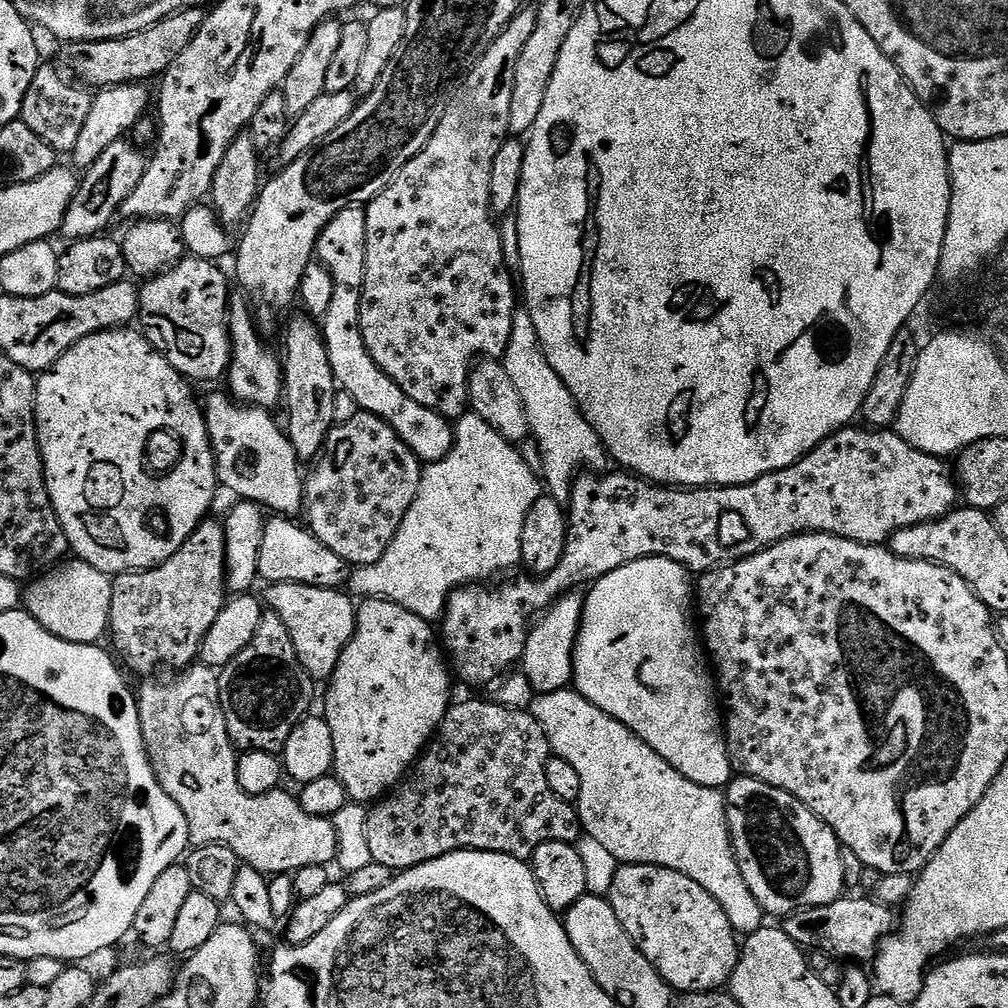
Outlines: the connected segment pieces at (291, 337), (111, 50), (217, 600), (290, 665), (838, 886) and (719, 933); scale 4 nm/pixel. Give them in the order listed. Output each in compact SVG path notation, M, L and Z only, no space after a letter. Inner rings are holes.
M299 314L288 324L288 337L284 340L282 367L284 369L284 395L282 408L288 411L286 431L288 441L294 446L301 461L315 461L331 434L334 418L334 398L337 394L334 370L330 370L330 358L326 354L321 325L307 314Z
M183 8L172 16L154 22L154 26L146 26L146 30L138 30L122 38L64 44L61 47L59 67L92 90L123 84L144 84L152 79L155 81L163 77L164 71L170 66L174 66L178 54L182 54L182 50L190 46L194 34L198 34L206 15L205 9L202 8Z
M205 518L203 522L194 530L194 534L190 534L190 538L186 538L186 542L182 542L182 546L177 550L173 556L166 558L166 562L156 565L155 568L145 568L138 572L122 572L119 573L112 580L113 598L110 602L110 612L108 618L108 628L110 629L110 636L112 634L112 644L116 647L115 655L122 661L124 659L123 667L129 673L137 672L140 678L148 678L160 668L160 664L165 664L166 667L172 668L168 670L183 670L195 663L197 663L200 647L206 638L206 634L210 630L210 626L214 626L214 618L218 618L220 611L224 609L226 603L226 589L224 586L224 563L226 562L226 544L224 525L219 519Z
M271 610L265 611L262 622L258 626L258 634L254 634L254 638L250 642L250 646L246 646L246 650L242 650L242 654L238 654L236 660L231 660L224 668L219 669L220 678L220 705L222 706L222 714L226 718L226 730L228 738L240 752L253 752L254 750L262 750L263 752L283 753L290 734L300 724L300 721L309 715L308 707L312 704L312 687L314 681L312 677L306 674L306 670L298 662L298 654L294 650L294 642L290 642L290 630L286 630L285 624L278 613Z
M736 776L726 789L726 799L732 849L738 858L742 878L746 878L750 894L758 898L769 917L783 918L803 908L826 906L845 895L840 839L832 833L830 826L826 826L826 822L819 820L805 804L798 802L798 798L766 782L758 782L749 776Z
M621 863L614 874L614 886L610 886L606 899L611 904L614 914L618 914L618 922L622 922L622 930L630 934L630 938L636 943L636 949L652 963L654 970L658 970L658 974L668 983L669 988L680 994L714 992L723 989L731 981L736 964L740 961L741 945L738 943L738 934L730 926L730 918L726 918L722 906L718 906L716 899L706 894L706 890L702 890L702 886L694 882L694 878L686 878L686 874L678 874L678 870L660 868L657 865Z

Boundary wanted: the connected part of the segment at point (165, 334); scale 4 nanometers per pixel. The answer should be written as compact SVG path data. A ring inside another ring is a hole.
M185 258L180 263L173 264L168 271L151 277L145 283L148 285L139 289L138 324L145 338L167 358L174 370L192 382L216 380L219 376L221 379L227 373L228 360L232 357L232 342L228 338L230 295L228 296L228 280L220 266L211 260Z

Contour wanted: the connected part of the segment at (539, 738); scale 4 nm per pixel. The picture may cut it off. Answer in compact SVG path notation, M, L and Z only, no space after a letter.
M495 699L492 700L464 700L461 704L453 703L447 714L444 715L444 721L436 729L436 735L432 737L408 775L383 799L373 803L368 808L366 839L370 846L373 864L381 864L393 870L403 870L425 864L434 858L442 858L448 852L463 852L465 850L469 852L497 852L528 862L531 861L534 850L538 850L538 846L542 846L542 842L576 844L579 841L582 829L577 805L562 802L562 798L558 798L558 794L554 794L554 790L550 790L550 785L546 783L546 762L548 757L553 755L552 747L548 745L546 738L546 730L542 726L538 726L531 711L524 708L510 708Z

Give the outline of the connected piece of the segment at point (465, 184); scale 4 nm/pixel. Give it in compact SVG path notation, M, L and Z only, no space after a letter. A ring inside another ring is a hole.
M525 6L518 15L490 42L486 54L482 54L473 68L463 77L462 83L455 89L449 99L446 110L442 114L442 122L434 130L430 142L406 166L402 166L400 173L392 179L392 184L382 190L364 208L366 214L366 278L360 295L360 329L362 338L366 342L366 350L370 358L382 371L392 379L414 402L434 410L440 416L447 416L449 421L455 422L469 411L468 403L468 376L474 365L481 357L489 360L503 361L506 346L510 346L510 330L514 326L514 314L518 310L518 288L514 283L513 269L506 266L502 254L500 229L492 215L490 206L490 170L494 166L494 158L498 154L502 142L510 139L510 101L514 95L514 66L518 66L518 54L522 46L526 46L530 34L534 34L536 25L536 8Z

